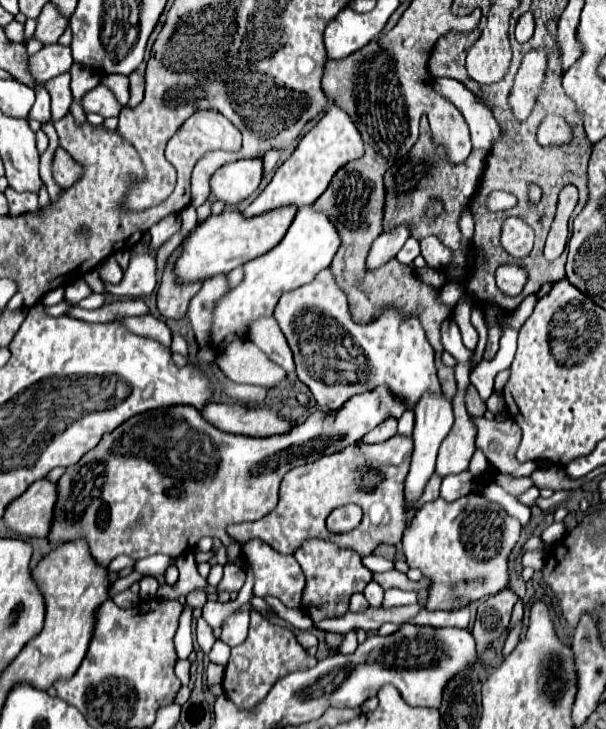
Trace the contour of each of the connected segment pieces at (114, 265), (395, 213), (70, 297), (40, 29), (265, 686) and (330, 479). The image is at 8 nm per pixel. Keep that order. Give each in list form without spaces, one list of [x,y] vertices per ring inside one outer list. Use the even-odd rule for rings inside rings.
[[[114,256],[106,258],[100,266],[98,266],[98,274],[104,282],[112,282],[112,284],[118,284],[122,280],[122,270],[118,266],[118,262],[114,260]]]
[[[422,118],[418,142],[384,176],[384,184],[386,184],[384,230],[392,230],[394,226],[406,222],[412,230],[412,236],[418,238],[418,240],[428,236],[428,234],[440,238],[442,244],[450,246],[450,250],[452,250],[452,266],[450,266],[452,272],[450,272],[450,276],[454,280],[460,280],[462,274],[464,274],[466,252],[468,252],[468,246],[466,246],[466,242],[460,234],[460,228],[458,228],[460,210],[464,210],[464,206],[470,204],[472,196],[478,190],[482,174],[484,174],[484,156],[478,156],[478,150],[472,150],[470,156],[466,158],[466,162],[460,162],[460,164],[448,162],[448,156],[444,154],[444,150],[440,150],[440,146],[432,144],[432,132],[428,130],[428,120]],[[428,166],[434,166],[434,168],[428,170]],[[418,168],[422,168],[420,170],[422,174],[418,172]],[[432,200],[440,200],[442,206],[444,206],[442,214],[436,220],[426,216],[428,202],[432,202]]]
[[[78,279],[66,285],[66,300],[76,306],[82,298],[90,296],[90,292],[92,292],[92,290],[88,288],[88,284],[86,284],[83,279]]]
[[[48,2],[42,10],[42,14],[38,16],[36,40],[40,40],[42,44],[54,44],[64,34],[66,26],[68,26],[68,20],[60,14],[56,4]]]
[[[252,610],[252,620],[250,620],[250,632],[248,638],[232,648],[230,662],[226,666],[224,674],[224,694],[238,706],[238,708],[252,708],[256,702],[268,694],[268,690],[274,686],[278,678],[284,678],[284,674],[296,672],[296,670],[308,670],[316,666],[316,660],[312,656],[306,656],[306,650],[298,644],[296,636],[288,628],[270,624],[268,618]]]
[[[396,434],[394,438],[382,442],[382,444],[364,444],[364,446],[348,446],[338,454],[332,456],[324,456],[312,464],[302,464],[292,468],[290,472],[284,474],[282,482],[280,482],[280,502],[278,506],[266,514],[264,518],[256,520],[256,522],[244,522],[244,524],[232,524],[228,526],[228,534],[244,544],[248,540],[262,540],[268,546],[272,546],[274,550],[278,550],[280,554],[294,554],[294,550],[308,538],[324,538],[324,540],[332,540],[344,548],[356,550],[360,556],[368,556],[378,544],[398,544],[402,540],[402,532],[405,530],[405,509],[406,502],[404,499],[404,481],[408,468],[410,468],[410,456],[412,456],[412,438],[404,438],[400,434]],[[344,504],[360,504],[364,510],[364,518],[360,522],[360,526],[356,530],[352,530],[350,534],[330,534],[326,528],[326,516]],[[376,504],[376,508],[384,508],[384,512],[380,512],[380,518],[376,520],[376,524],[370,522],[370,506]]]

